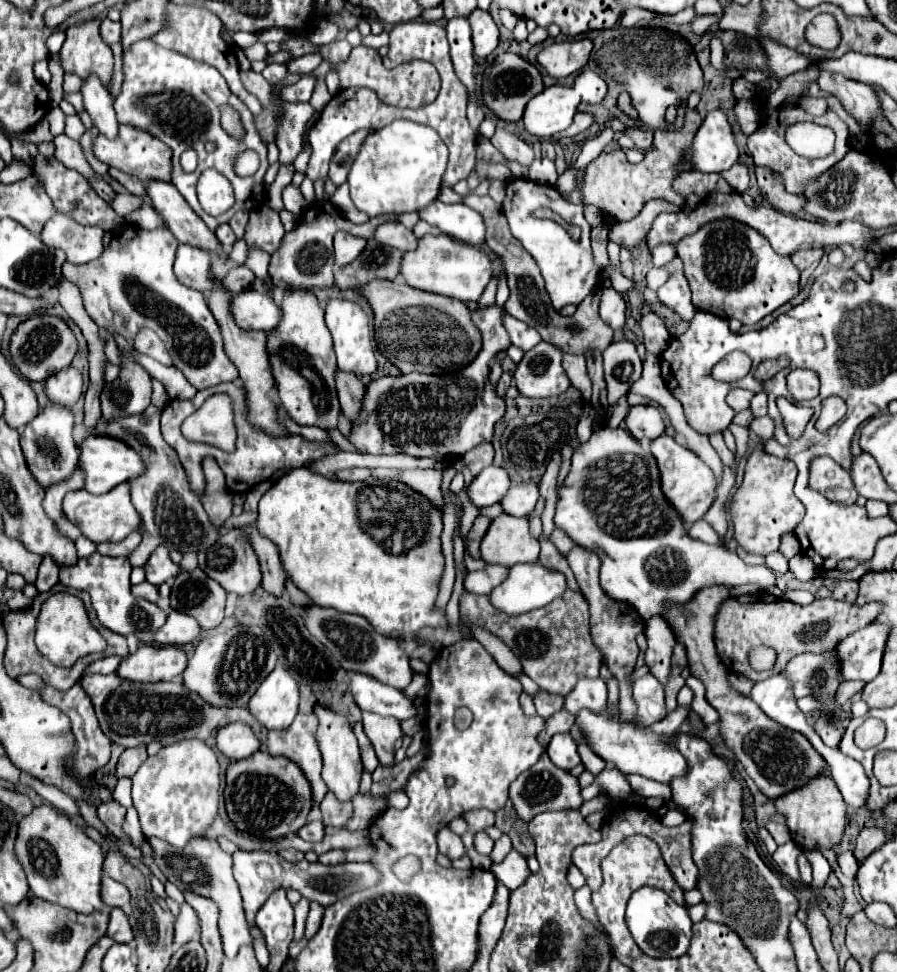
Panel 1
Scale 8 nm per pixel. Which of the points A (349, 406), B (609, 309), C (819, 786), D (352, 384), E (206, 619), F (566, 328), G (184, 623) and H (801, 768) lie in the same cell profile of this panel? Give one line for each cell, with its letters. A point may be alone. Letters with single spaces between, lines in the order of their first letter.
A D
B
C
E
F
G
H

